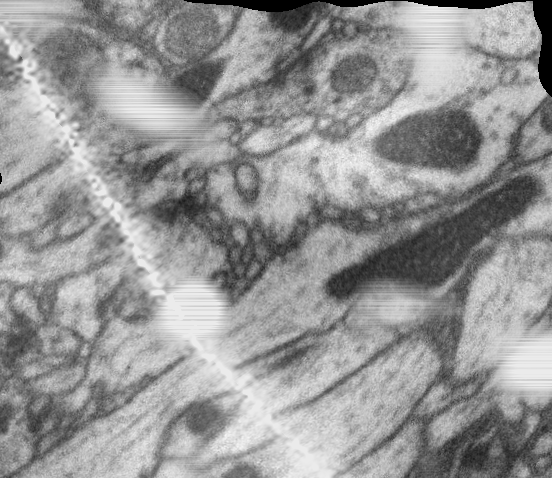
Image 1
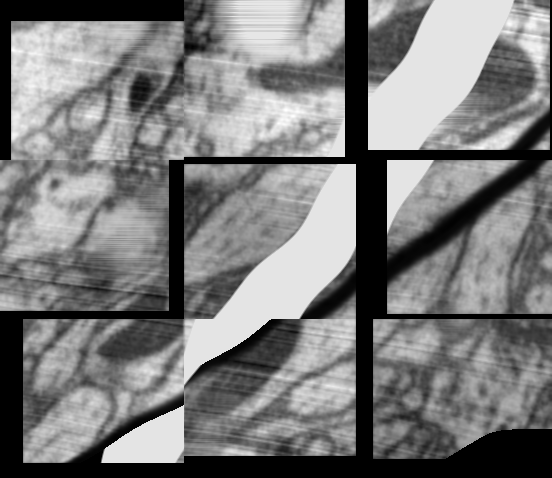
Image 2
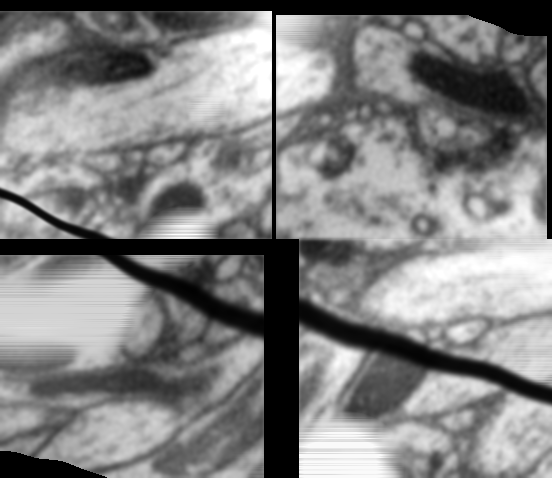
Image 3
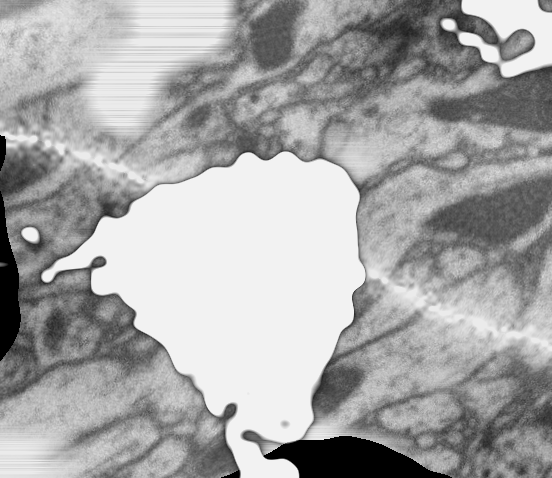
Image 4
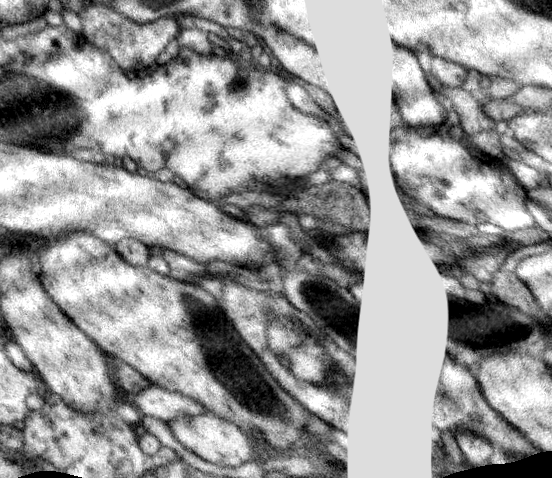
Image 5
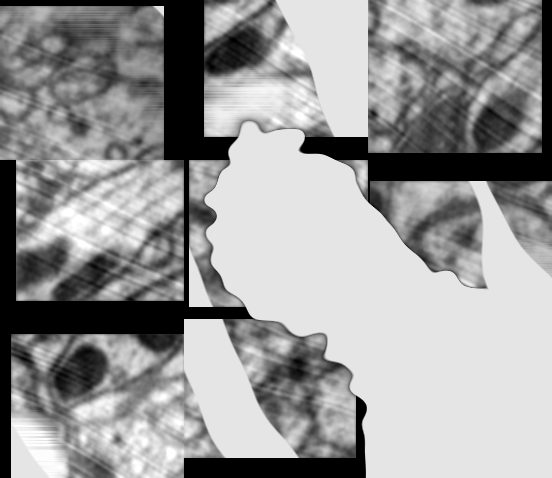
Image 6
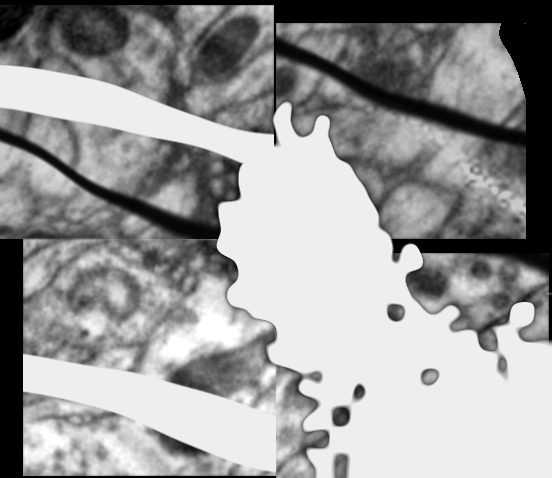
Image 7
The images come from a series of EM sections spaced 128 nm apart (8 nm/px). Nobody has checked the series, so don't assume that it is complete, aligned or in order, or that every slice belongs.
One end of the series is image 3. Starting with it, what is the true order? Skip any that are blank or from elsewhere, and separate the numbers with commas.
3, 5, 2, 4, 1, 7, 6

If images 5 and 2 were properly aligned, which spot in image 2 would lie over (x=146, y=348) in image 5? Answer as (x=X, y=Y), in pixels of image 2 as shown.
(x=395, y=306)

